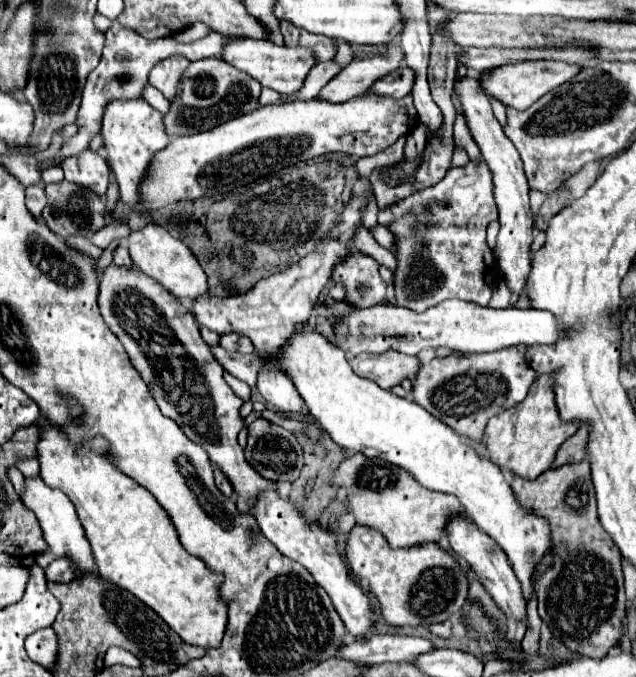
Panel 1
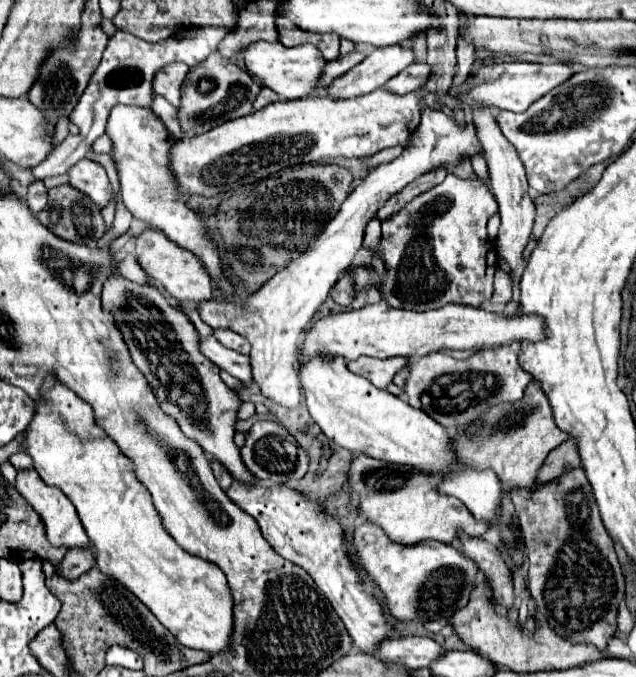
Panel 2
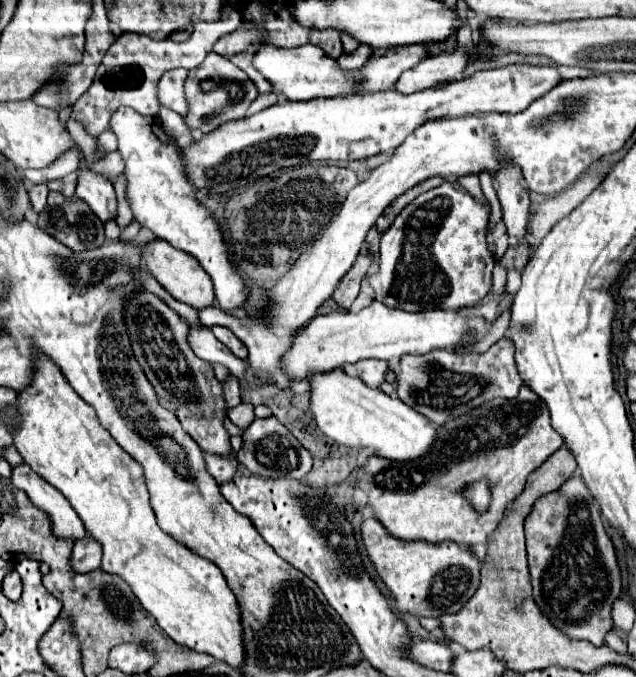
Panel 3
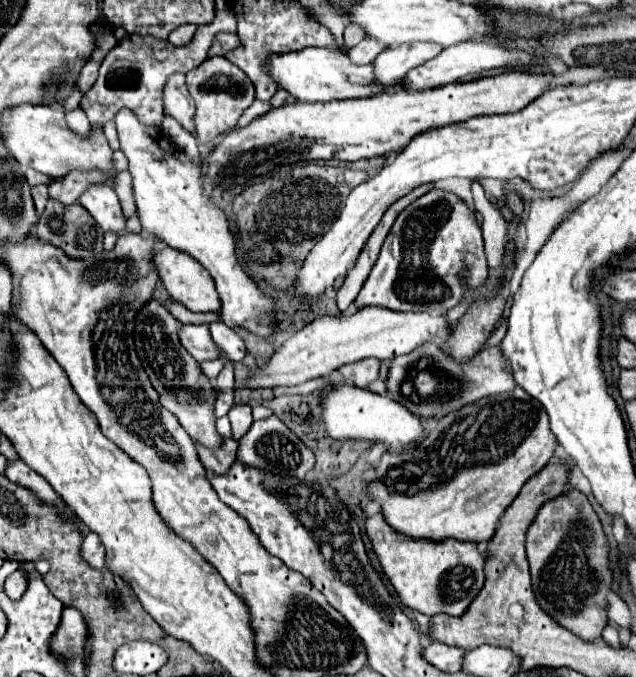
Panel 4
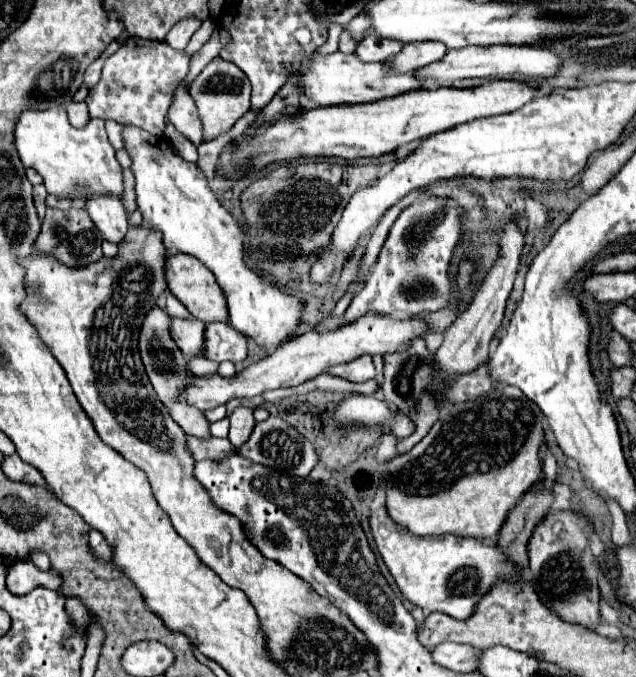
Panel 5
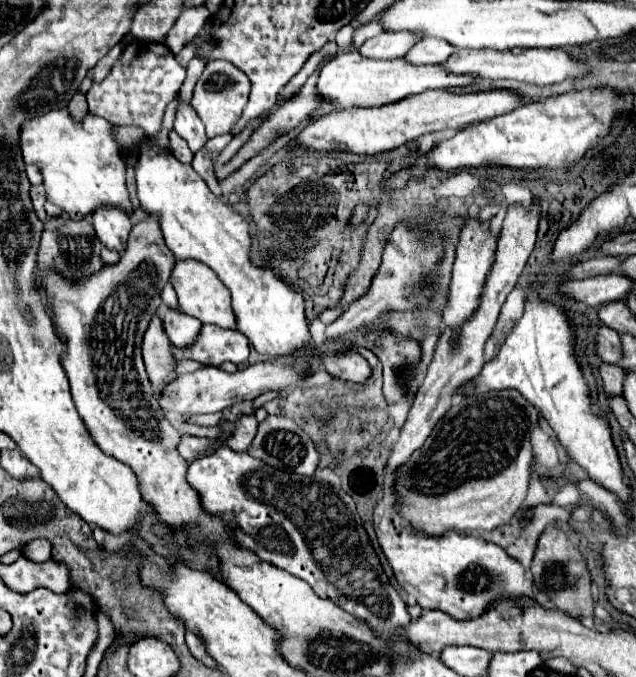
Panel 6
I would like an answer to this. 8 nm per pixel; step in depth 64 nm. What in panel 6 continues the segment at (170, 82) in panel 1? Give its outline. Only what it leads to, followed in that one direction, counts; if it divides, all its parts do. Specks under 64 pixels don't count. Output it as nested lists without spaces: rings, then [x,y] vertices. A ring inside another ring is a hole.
[[[178,98],[178,108],[176,108],[176,118],[174,118],[174,130],[188,142],[188,146],[192,148],[192,152],[200,150],[206,144],[206,132],[204,132],[204,124],[202,120],[196,116],[196,110],[182,102],[182,98]]]

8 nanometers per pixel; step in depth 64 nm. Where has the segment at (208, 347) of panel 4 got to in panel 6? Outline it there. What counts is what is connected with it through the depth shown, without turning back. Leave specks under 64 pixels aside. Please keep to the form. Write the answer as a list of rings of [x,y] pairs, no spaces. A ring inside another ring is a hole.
[[[166,310],[164,314],[164,330],[176,348],[188,348],[198,338],[200,328],[202,322],[184,312]]]

